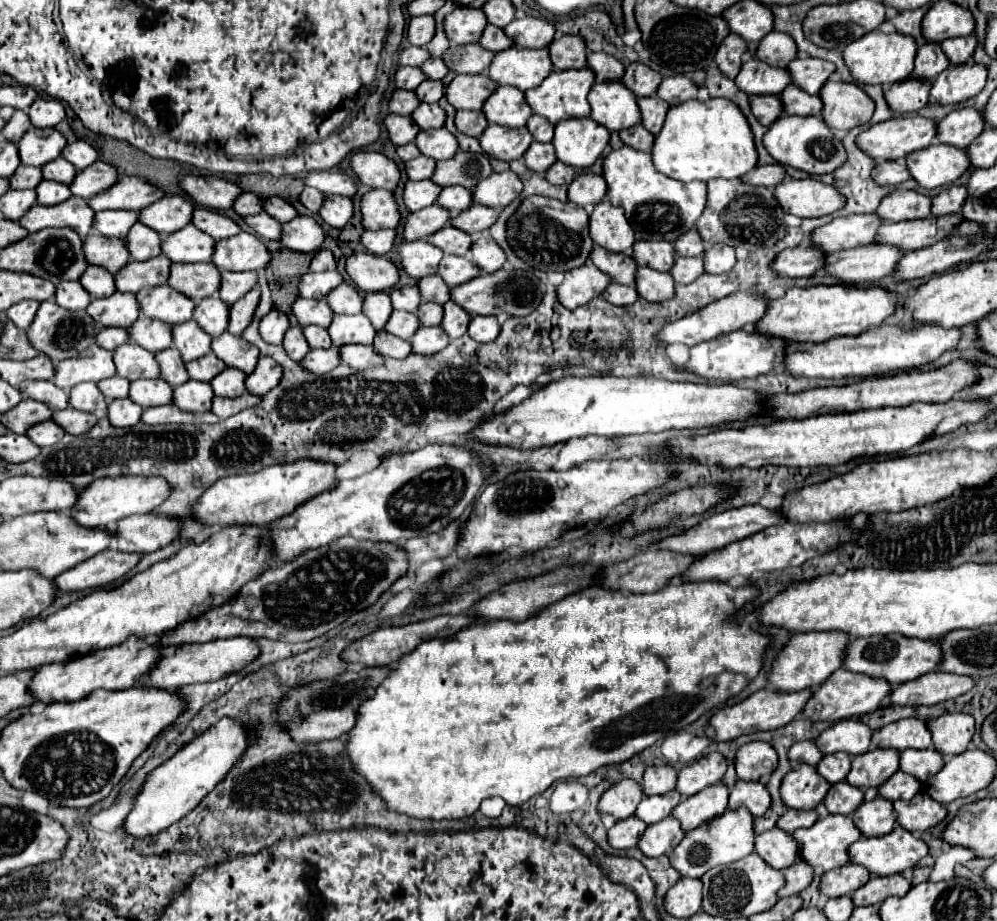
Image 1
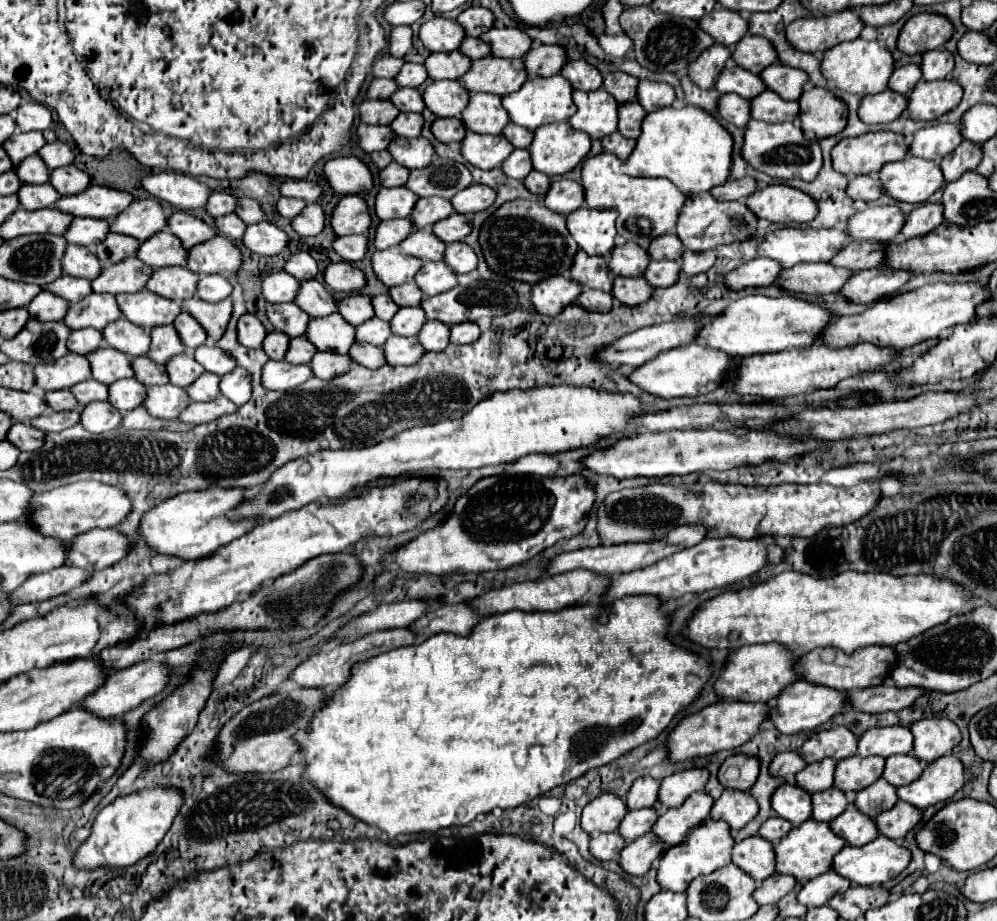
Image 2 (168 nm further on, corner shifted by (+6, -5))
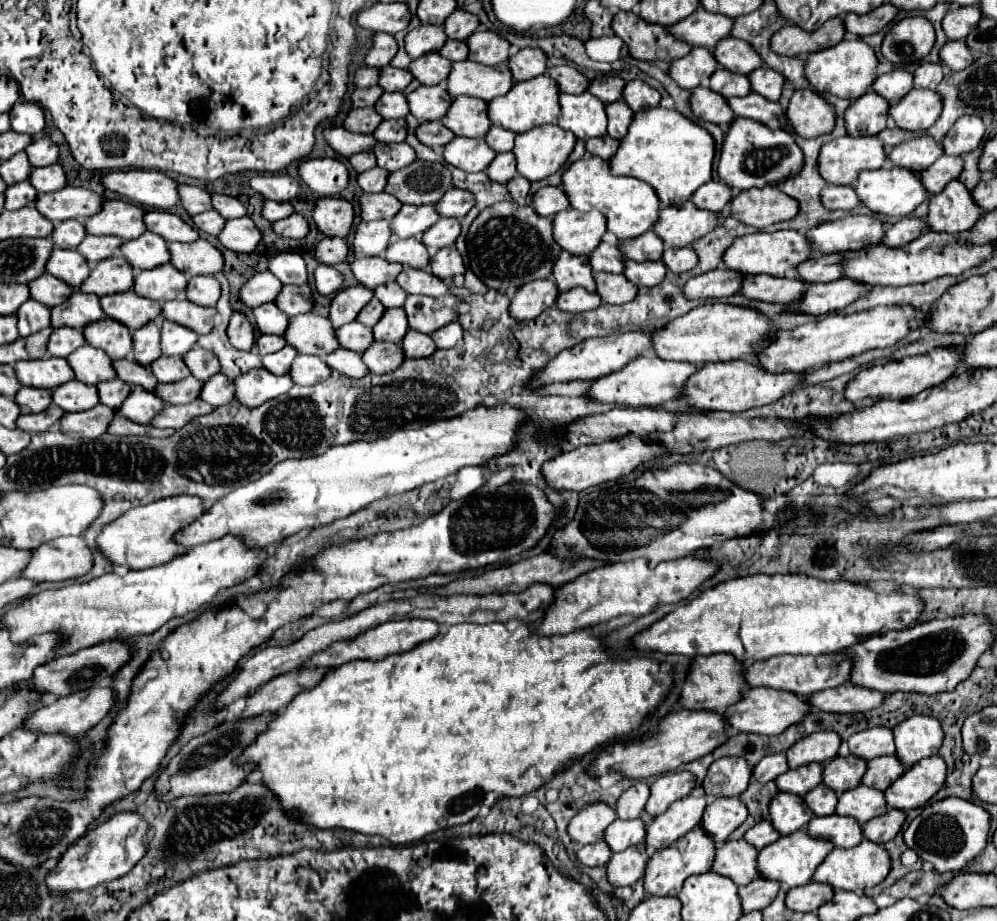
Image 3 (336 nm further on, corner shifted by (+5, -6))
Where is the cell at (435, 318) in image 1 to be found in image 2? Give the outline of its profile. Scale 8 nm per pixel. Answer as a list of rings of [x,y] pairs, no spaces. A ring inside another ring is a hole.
[[[416,306],[416,308],[400,308],[390,320],[390,326],[392,326],[392,334],[396,336],[416,336],[424,322],[426,322],[424,310]]]

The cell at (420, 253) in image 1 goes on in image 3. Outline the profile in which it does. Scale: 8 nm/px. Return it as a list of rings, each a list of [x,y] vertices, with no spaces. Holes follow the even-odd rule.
[[[357,257],[353,263],[355,277],[369,289],[379,287],[381,283],[395,281],[403,271],[401,263],[391,263],[383,257]]]

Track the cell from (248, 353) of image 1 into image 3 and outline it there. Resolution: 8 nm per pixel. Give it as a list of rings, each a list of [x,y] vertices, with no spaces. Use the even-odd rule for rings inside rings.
[[[193,347],[189,353],[185,353],[183,359],[185,359],[185,365],[189,367],[189,371],[201,381],[209,381],[213,375],[217,375],[221,371],[219,359],[211,351],[201,349],[201,347]]]

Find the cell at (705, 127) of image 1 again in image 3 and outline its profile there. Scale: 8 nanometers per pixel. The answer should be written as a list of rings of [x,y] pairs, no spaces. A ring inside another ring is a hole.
[[[653,107],[635,113],[633,123],[629,125],[629,133],[625,135],[625,139],[621,139],[621,147],[617,149],[617,155],[613,155],[609,165],[613,175],[629,175],[649,183],[661,197],[661,205],[669,207],[673,203],[679,203],[681,199],[689,199],[701,185],[711,181],[713,159],[715,159],[715,141],[705,127],[693,123],[677,109]]]

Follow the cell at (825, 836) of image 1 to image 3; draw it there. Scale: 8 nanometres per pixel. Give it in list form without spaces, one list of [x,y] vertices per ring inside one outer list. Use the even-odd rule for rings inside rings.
[[[801,829],[801,831],[795,831],[791,835],[777,839],[773,845],[763,847],[759,851],[759,873],[765,879],[775,879],[779,883],[787,883],[789,887],[799,887],[813,879],[817,865],[821,863],[821,859],[825,859],[825,855],[831,849],[833,849],[833,843],[825,839],[815,839],[805,829]]]

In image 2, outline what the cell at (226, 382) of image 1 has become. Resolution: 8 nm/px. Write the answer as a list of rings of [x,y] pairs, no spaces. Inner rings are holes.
[[[204,372],[196,382],[186,386],[184,390],[192,402],[210,402],[212,398],[220,396],[218,384],[220,384],[220,376]]]

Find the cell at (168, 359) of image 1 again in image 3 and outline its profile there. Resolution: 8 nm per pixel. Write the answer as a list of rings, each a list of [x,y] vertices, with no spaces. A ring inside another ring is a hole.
[[[117,359],[117,361],[113,361],[113,367],[117,371],[117,377],[123,379],[125,383],[141,385],[147,391],[155,391],[157,379],[153,377],[149,367],[143,367],[137,361],[133,361],[133,359]]]

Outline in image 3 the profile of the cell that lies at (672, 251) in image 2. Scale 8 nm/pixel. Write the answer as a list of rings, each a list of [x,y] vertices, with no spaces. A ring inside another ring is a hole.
[[[647,231],[645,235],[631,239],[629,245],[619,243],[619,247],[621,251],[625,251],[625,257],[633,261],[659,261],[665,251],[665,243],[653,231]]]

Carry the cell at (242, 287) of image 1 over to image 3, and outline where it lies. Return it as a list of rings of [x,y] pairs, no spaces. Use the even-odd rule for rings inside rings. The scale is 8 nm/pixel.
[[[213,275],[193,277],[193,279],[189,279],[185,295],[197,305],[213,307],[219,301],[219,297],[221,297],[221,285],[219,285],[219,281]]]

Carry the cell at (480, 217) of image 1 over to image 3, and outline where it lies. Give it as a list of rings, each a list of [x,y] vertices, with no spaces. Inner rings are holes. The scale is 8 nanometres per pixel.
[[[441,217],[433,227],[429,227],[423,235],[423,243],[427,249],[443,249],[455,245],[461,235],[461,223],[453,217]]]

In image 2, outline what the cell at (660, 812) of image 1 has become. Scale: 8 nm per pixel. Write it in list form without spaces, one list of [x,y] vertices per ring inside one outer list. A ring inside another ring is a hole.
[[[642,808],[642,810],[632,810],[624,816],[624,820],[618,826],[620,836],[624,836],[626,842],[636,840],[638,836],[646,834],[652,830],[654,822],[656,822],[656,812],[652,808]]]

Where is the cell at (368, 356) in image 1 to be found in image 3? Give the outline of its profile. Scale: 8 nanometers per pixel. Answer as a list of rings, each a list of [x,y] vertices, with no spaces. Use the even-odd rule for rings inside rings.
[[[299,355],[289,371],[297,385],[317,385],[331,377],[331,367],[317,355]]]

